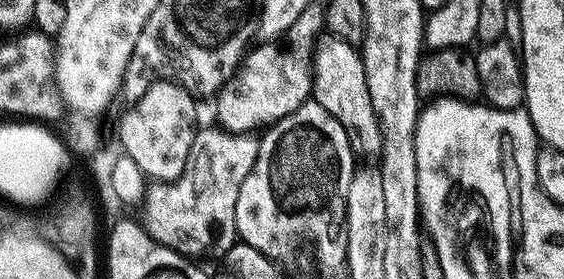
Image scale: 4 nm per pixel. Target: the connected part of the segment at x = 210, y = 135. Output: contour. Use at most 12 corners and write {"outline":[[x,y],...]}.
{"outline":[[198,128],[177,180],[153,183],[145,230],[190,259],[238,240],[251,171],[228,129]]}

